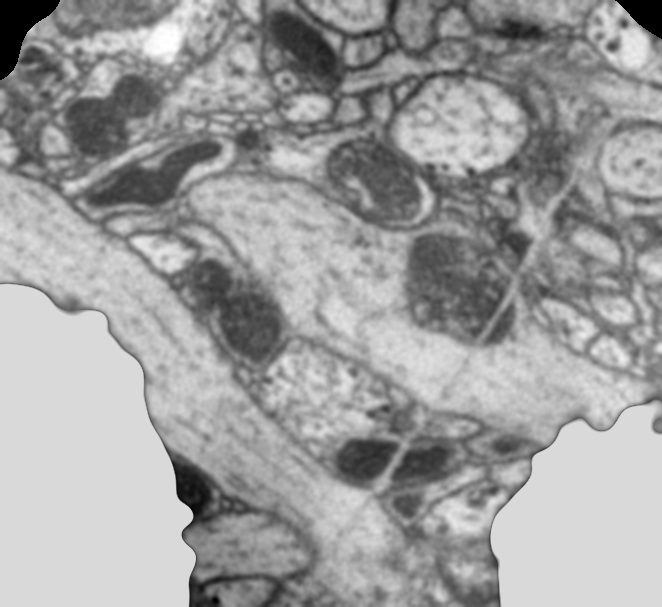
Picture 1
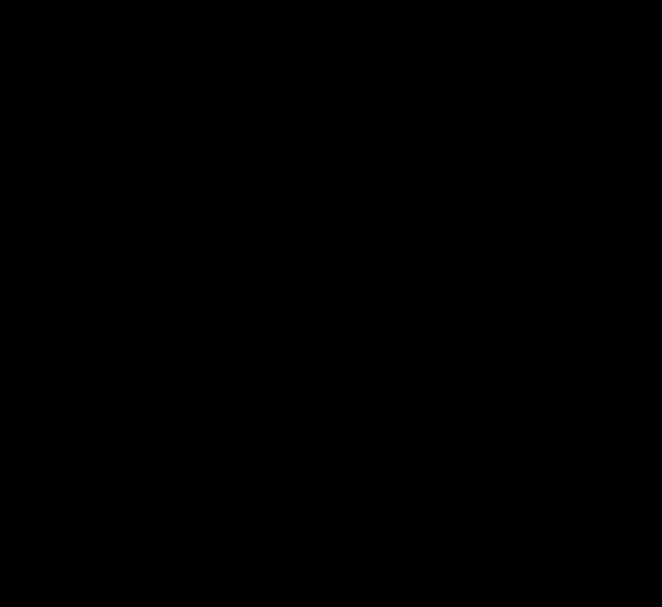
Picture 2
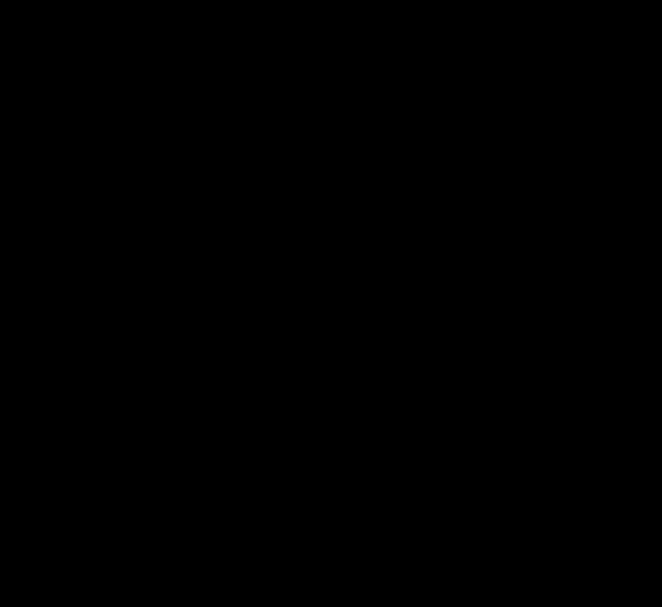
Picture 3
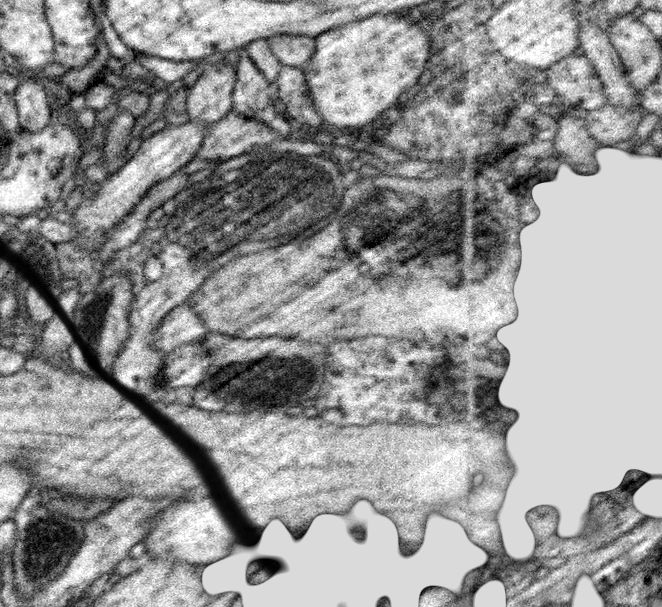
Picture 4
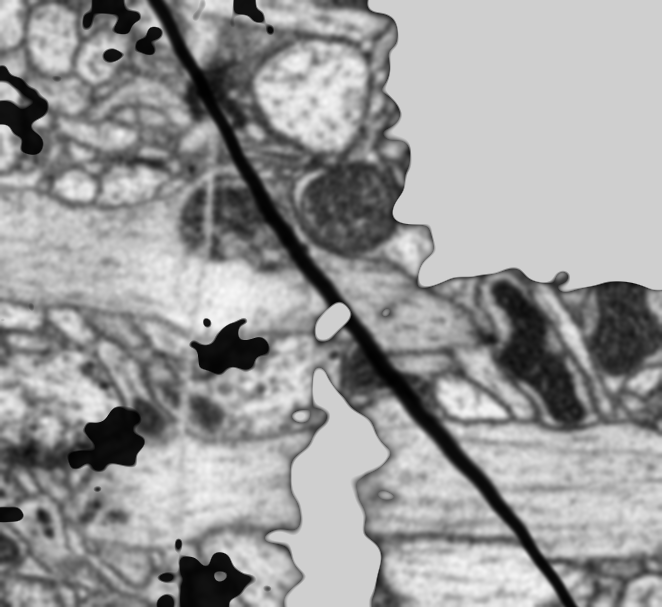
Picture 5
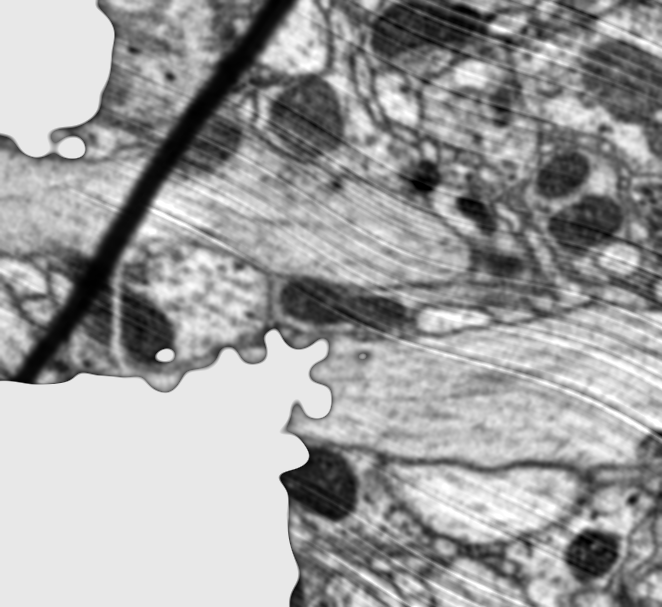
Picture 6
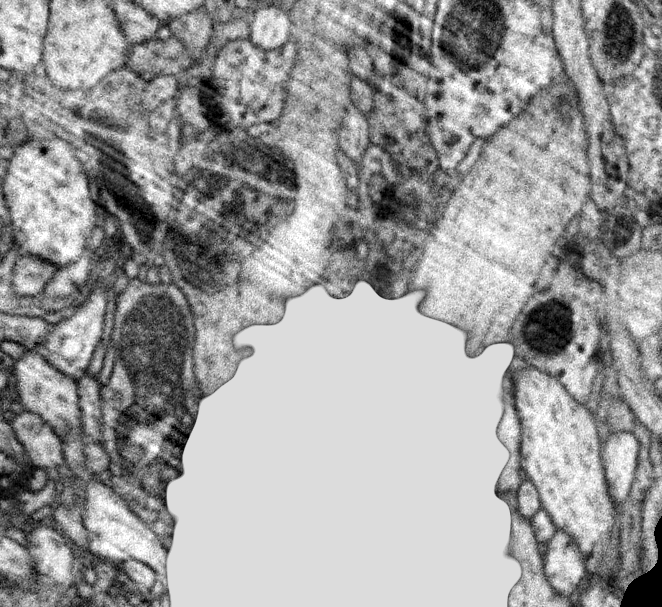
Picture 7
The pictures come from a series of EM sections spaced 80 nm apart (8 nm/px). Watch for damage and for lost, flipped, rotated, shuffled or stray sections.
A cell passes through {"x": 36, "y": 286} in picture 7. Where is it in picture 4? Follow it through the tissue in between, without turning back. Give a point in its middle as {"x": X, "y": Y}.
{"x": 294, "y": 51}

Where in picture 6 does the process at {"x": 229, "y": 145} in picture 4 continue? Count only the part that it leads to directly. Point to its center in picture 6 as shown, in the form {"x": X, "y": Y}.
{"x": 400, "y": 102}

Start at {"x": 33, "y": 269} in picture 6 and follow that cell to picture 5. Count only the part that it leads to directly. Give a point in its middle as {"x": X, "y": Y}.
{"x": 11, "y": 317}

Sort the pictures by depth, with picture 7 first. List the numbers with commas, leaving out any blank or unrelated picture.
7, 4, 5, 1, 6

